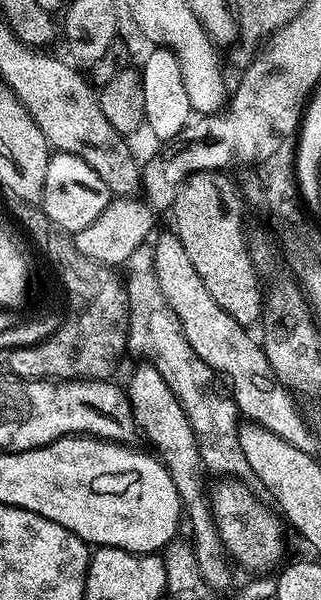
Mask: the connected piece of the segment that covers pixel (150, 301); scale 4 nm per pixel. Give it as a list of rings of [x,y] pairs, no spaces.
[[[147,242],[137,246],[125,263],[125,270],[129,302],[127,352],[130,355],[143,356],[139,358],[155,368],[161,378],[165,378],[169,390],[173,390],[173,394],[181,402],[199,443],[202,467],[207,472],[227,472],[223,474],[231,478],[250,477],[249,462],[245,462],[245,454],[241,452],[241,417],[235,402],[230,395],[223,393],[222,396],[215,389],[216,377],[211,367],[201,362],[201,358],[197,358],[197,350],[189,346],[177,314],[173,314],[169,302],[165,302],[165,294],[161,294],[161,286],[157,286],[154,247]]]

